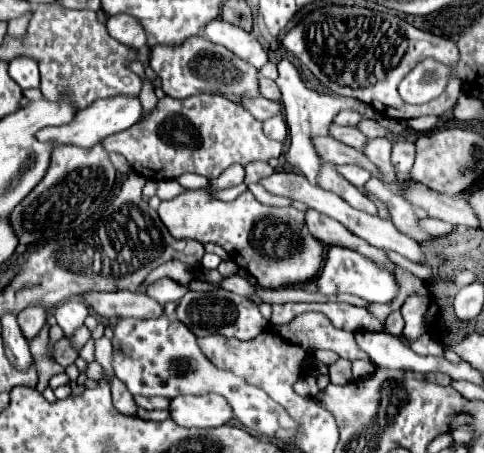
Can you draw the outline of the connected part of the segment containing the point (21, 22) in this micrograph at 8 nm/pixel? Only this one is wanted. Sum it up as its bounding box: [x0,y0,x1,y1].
[9,14,31,38]

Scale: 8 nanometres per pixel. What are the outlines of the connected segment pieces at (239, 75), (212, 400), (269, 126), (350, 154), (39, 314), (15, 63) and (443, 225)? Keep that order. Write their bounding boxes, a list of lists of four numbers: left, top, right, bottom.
[[151,36,261,104],[169,394,233,428],[263,114,287,142],[315,136,385,182],[17,306,47,342],[9,58,39,88],[419,218,453,236]]

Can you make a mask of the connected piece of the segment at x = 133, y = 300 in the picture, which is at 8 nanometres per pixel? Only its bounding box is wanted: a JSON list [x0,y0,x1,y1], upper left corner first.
[81,292,163,318]

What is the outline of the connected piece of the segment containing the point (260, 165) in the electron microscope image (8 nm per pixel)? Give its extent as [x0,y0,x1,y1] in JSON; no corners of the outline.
[245,162,273,184]

